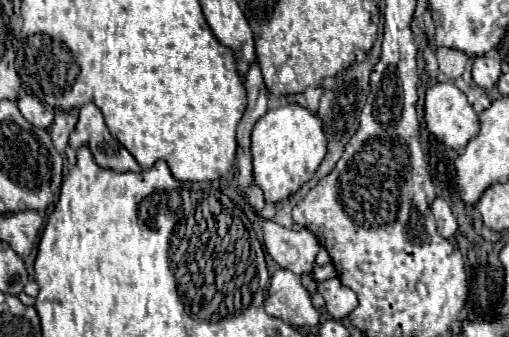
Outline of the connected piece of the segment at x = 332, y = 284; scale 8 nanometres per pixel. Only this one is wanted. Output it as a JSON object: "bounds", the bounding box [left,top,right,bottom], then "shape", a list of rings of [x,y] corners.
{"bounds":[318,278,358,320],"shape":[[[332,278],[332,280],[326,280],[326,282],[318,282],[318,290],[326,300],[328,314],[332,318],[336,318],[336,320],[346,318],[358,304],[356,294],[350,288],[346,288],[338,278]]]}

